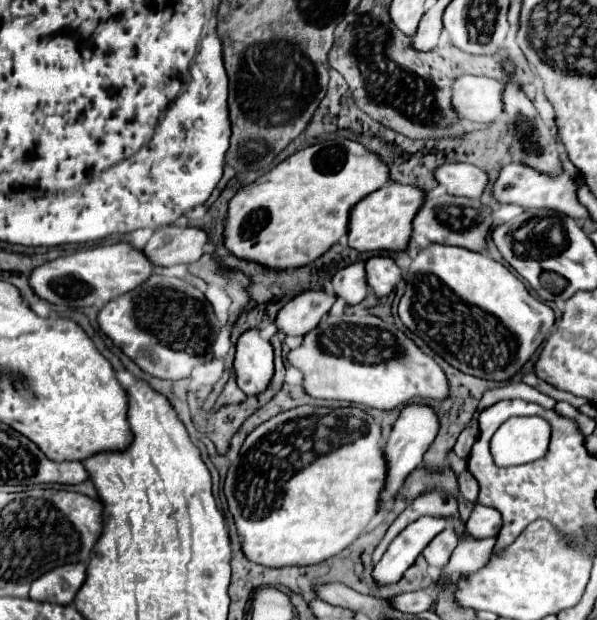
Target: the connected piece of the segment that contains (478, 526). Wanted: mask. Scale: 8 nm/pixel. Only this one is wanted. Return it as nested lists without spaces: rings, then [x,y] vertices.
[[[476,505],[470,513],[470,519],[466,523],[468,533],[474,539],[488,539],[488,537],[496,537],[498,531],[502,529],[502,515],[490,507],[484,505]]]

